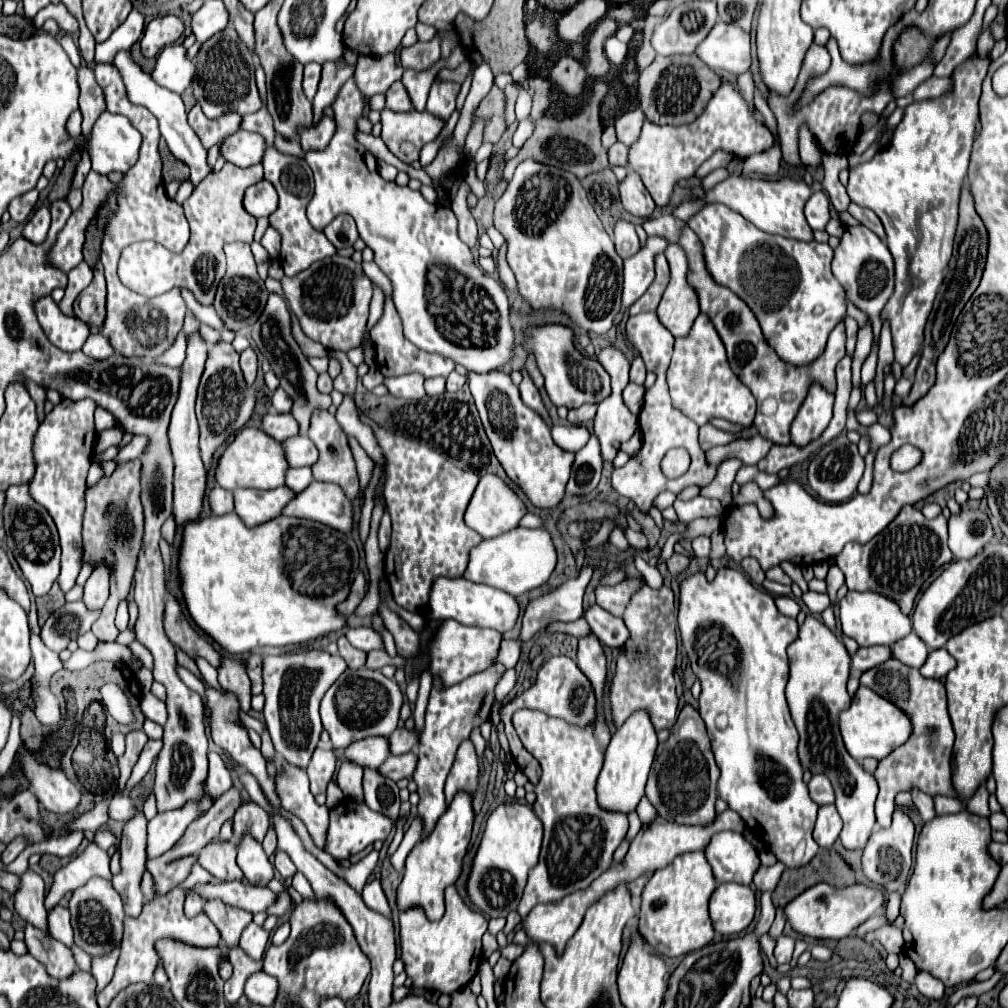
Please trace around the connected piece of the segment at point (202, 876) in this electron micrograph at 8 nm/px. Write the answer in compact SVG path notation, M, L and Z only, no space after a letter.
M198 862L192 866L190 876L182 882L182 888L192 888L196 884L206 884L206 882L218 882L216 878L212 878L212 874L208 870L204 870Z

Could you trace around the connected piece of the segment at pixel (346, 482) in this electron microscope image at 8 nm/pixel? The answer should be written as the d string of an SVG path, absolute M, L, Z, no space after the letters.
M318 410L312 416L312 424L310 424L310 432L308 432L310 440L316 444L320 456L318 462L312 466L312 476L318 482L332 482L338 484L344 494L348 496L348 500L354 500L358 496L358 474L356 474L356 462L348 444L348 436L344 434L344 430L340 428L340 424L336 422L336 418L326 412L326 410Z

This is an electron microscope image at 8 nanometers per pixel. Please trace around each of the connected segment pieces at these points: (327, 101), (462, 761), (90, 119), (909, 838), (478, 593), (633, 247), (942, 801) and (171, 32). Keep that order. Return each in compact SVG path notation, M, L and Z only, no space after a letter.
M344 60L340 62L326 62L322 66L322 80L320 80L320 88L312 100L312 112L314 112L314 124L316 120L320 120L324 116L324 108L330 108L332 102L336 100L340 88L344 86L344 82L348 78L352 78L354 68L348 66Z
M464 740L456 752L456 760L446 780L446 800L450 802L458 790L476 792L478 788L478 754L470 740Z
M80 64L78 68L78 88L80 88L80 112L84 116L82 132L88 134L98 116L106 110L106 102L102 88L94 80L94 72L86 68L86 64Z
M898 808L890 828L876 830L870 836L870 840L864 848L864 854L862 854L864 876L870 882L874 882L876 886L884 888L886 892L898 892L908 882L908 874L910 874L910 868L912 868L912 858L910 858L912 844L914 844L914 824L912 824L910 816L902 808Z
M436 578L430 588L430 600L428 600L430 616L436 620L452 618L466 626L480 626L480 628L492 628L500 634L508 632L518 618L518 602L514 596L506 594L504 590L496 590L484 584L474 584L464 578Z
M626 220L616 222L616 226L614 226L614 246L616 246L618 256L622 256L622 258L630 258L638 252L640 244L638 244L638 234L636 234L634 224L630 224Z
M936 796L934 798L936 804L936 812L940 814L952 814L952 812L960 812L964 808L964 802L956 800L956 798L948 798L948 796Z
M162 16L162 18L154 18L146 30L144 30L144 36L142 36L142 52L144 56L152 58L152 56L158 56L158 52L176 42L180 38L184 30L184 24L182 20L176 20L172 16Z

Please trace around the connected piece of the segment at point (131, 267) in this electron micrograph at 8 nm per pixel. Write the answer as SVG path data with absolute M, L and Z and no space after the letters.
M224 164L220 172L212 172L212 176L206 176L198 188L190 194L190 198L182 204L184 214L190 224L190 240L184 248L184 252L174 254L168 252L162 244L156 244L152 240L146 242L134 242L122 250L120 262L118 262L118 276L124 286L136 292L136 288L144 288L146 298L158 296L158 290L170 290L176 286L188 288L194 298L210 306L216 288L226 272L226 256L224 256L224 244L228 242L252 242L256 218L250 216L244 206L244 190L264 178L262 164L254 164L248 168L238 168L234 164Z

